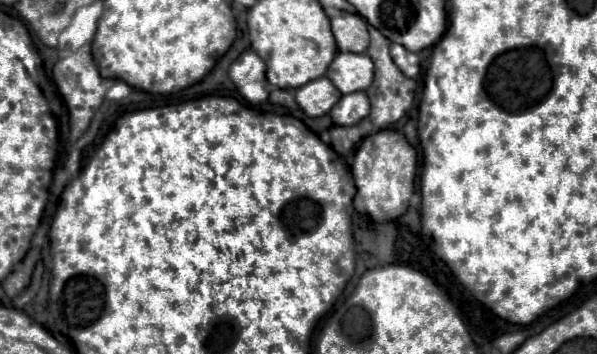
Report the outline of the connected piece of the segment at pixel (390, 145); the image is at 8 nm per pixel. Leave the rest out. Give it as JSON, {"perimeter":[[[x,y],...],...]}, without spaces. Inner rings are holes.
{"perimeter":[[[382,129],[378,133],[368,135],[360,143],[352,165],[352,177],[356,185],[354,197],[356,211],[366,213],[376,221],[390,221],[406,213],[408,201],[414,193],[416,165],[418,165],[416,149],[408,143],[404,133],[394,129]]]}

